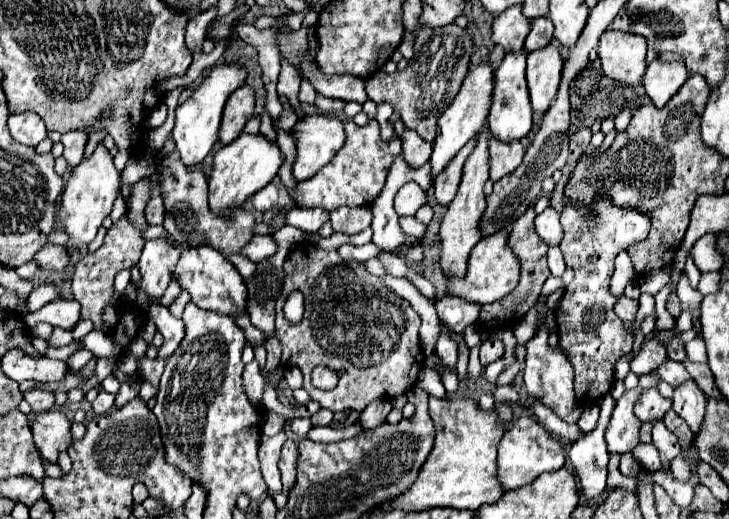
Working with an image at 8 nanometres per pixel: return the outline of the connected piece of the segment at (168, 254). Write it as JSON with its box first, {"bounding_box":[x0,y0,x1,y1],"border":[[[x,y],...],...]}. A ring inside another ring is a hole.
{"bounding_box":[137,239,181,299],"border":[[[151,239],[145,243],[137,267],[143,277],[141,287],[149,297],[155,299],[163,295],[171,281],[173,265],[177,265],[179,255],[181,251],[167,243],[167,239]]]}

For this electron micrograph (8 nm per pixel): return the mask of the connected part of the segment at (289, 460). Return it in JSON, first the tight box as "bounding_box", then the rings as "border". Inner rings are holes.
{"bounding_box":[279,439,297,495],"border":[[[287,439],[281,451],[279,469],[281,469],[281,481],[283,481],[283,493],[287,495],[291,487],[295,485],[295,467],[297,467],[297,443],[293,439]]]}

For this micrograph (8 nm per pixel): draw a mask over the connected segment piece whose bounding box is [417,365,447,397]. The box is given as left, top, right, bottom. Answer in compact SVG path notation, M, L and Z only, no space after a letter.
M423 367L419 377L417 377L417 387L427 387L427 393L431 393L433 397L445 397L447 391L441 383L441 379L437 377L437 373L431 367Z

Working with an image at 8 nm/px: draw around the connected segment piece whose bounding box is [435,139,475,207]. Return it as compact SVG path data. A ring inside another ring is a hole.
M471 139L463 149L461 149L461 153L457 153L453 159L451 159L451 163L443 169L443 173L435 179L435 199L437 199L437 203L441 205L441 207L447 207L451 201L453 201L453 197L455 197L455 193L457 193L457 187L459 187L459 181L461 181L461 169L463 169L463 163L465 163L465 159L471 155L471 151L473 151L473 145L475 143L475 139Z

